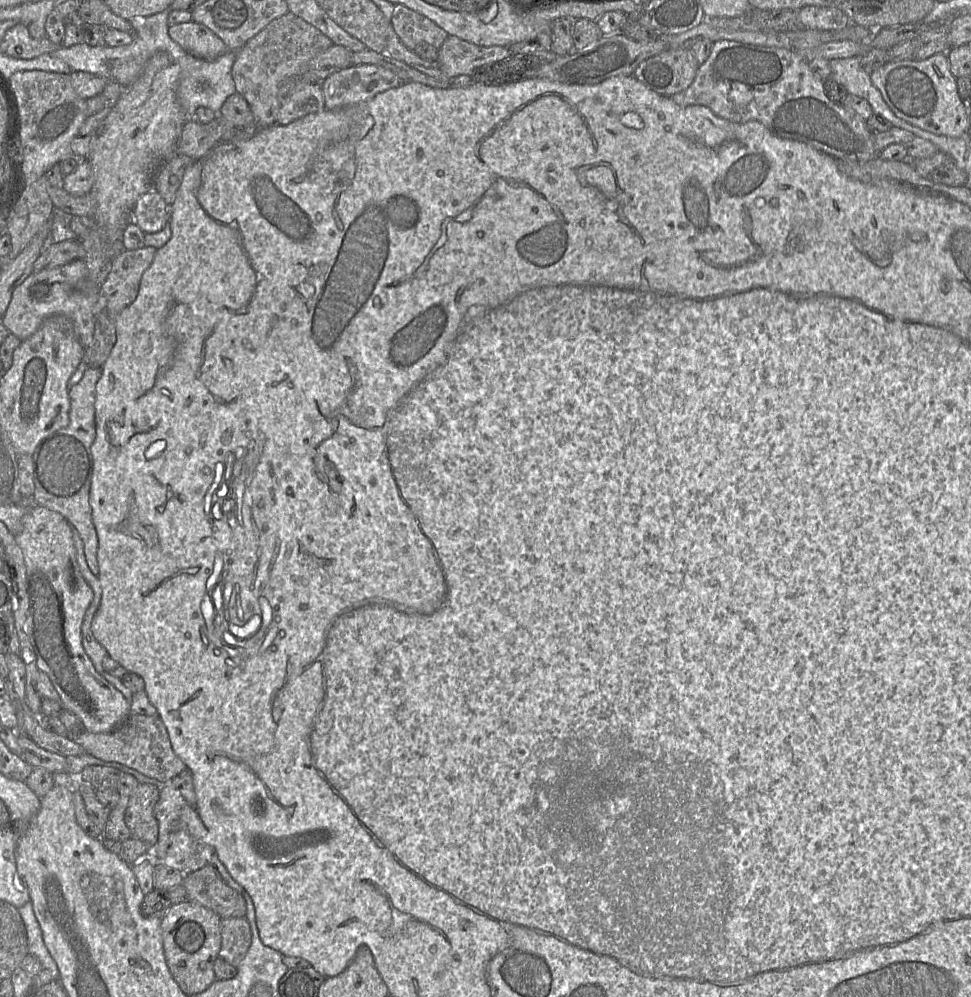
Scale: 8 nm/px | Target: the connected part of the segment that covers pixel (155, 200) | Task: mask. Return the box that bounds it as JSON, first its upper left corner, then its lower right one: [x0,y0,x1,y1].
[131,188,169,233]

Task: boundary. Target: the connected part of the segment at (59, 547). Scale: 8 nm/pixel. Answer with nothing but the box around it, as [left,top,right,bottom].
[15,505,131,733]

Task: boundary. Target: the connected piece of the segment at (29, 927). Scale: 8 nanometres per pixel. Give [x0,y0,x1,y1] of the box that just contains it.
[18,901,59,981]

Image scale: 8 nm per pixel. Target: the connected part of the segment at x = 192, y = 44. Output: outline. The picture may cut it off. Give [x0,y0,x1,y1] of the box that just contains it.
[168,21,229,61]

